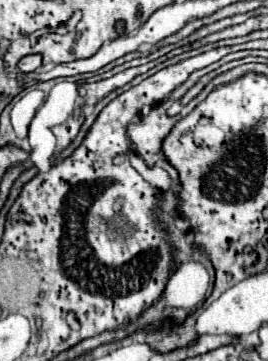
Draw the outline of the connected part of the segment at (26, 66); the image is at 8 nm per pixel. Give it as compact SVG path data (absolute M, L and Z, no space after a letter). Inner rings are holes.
M29 54L29 56L23 56L19 60L19 70L21 72L35 72L39 66L41 66L41 56L39 54Z

